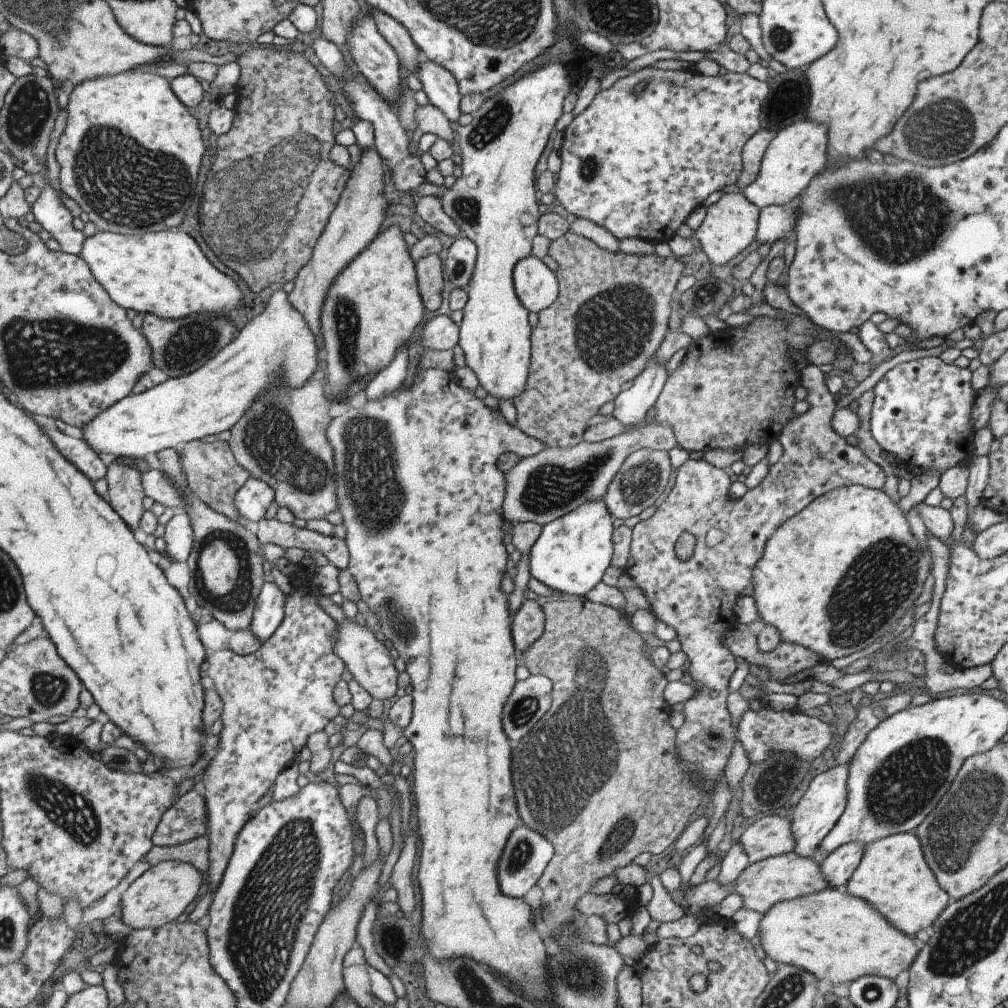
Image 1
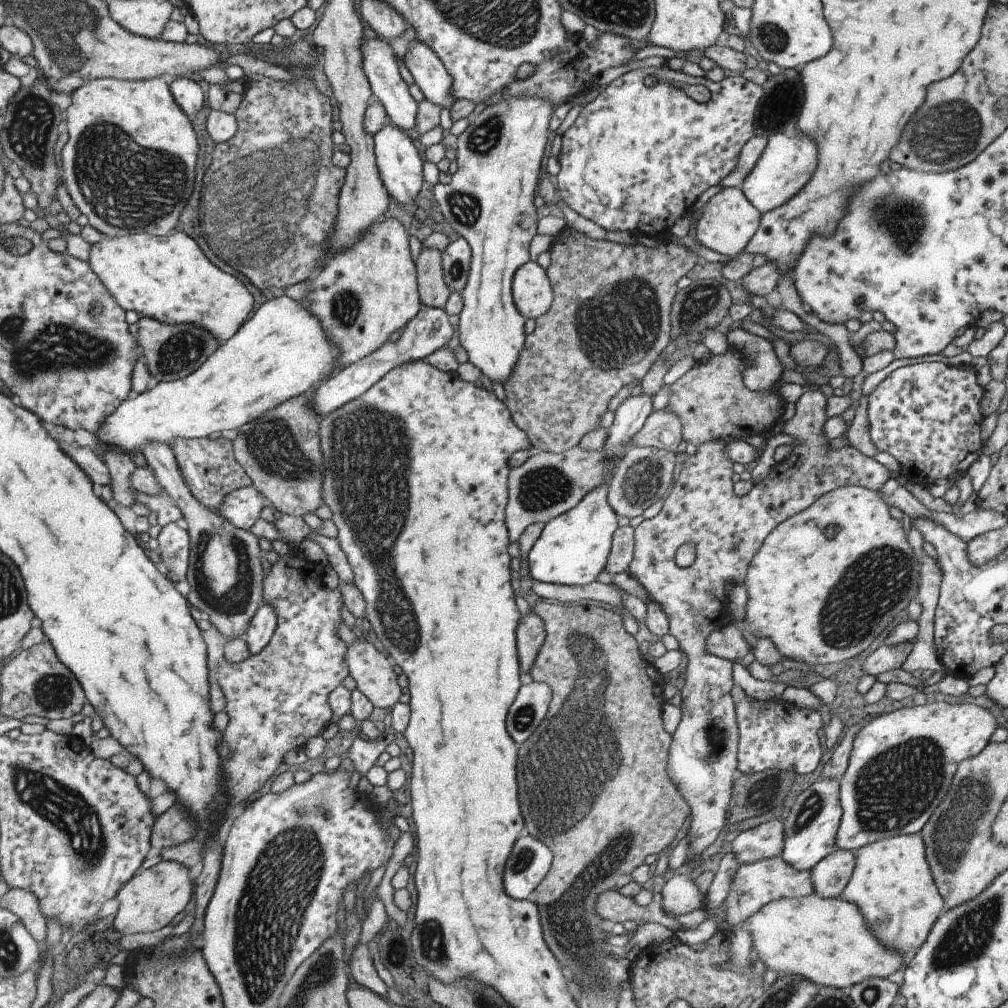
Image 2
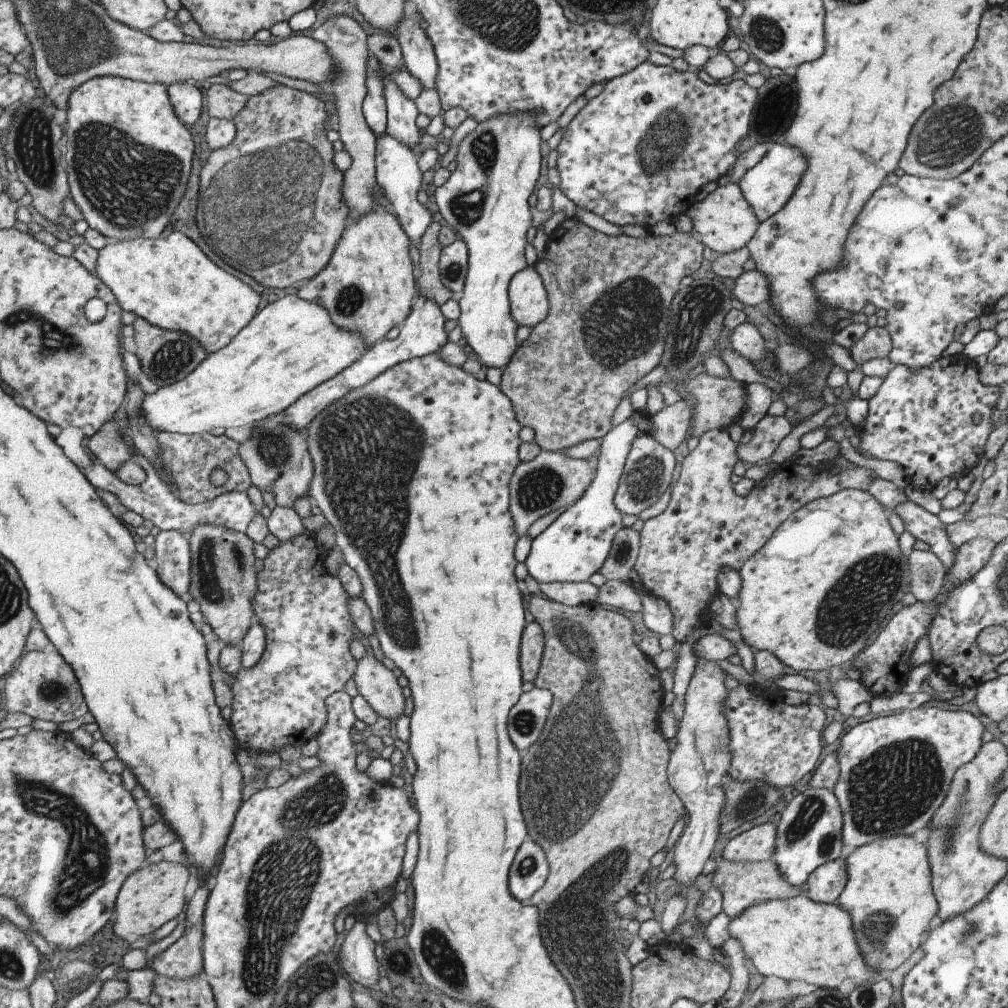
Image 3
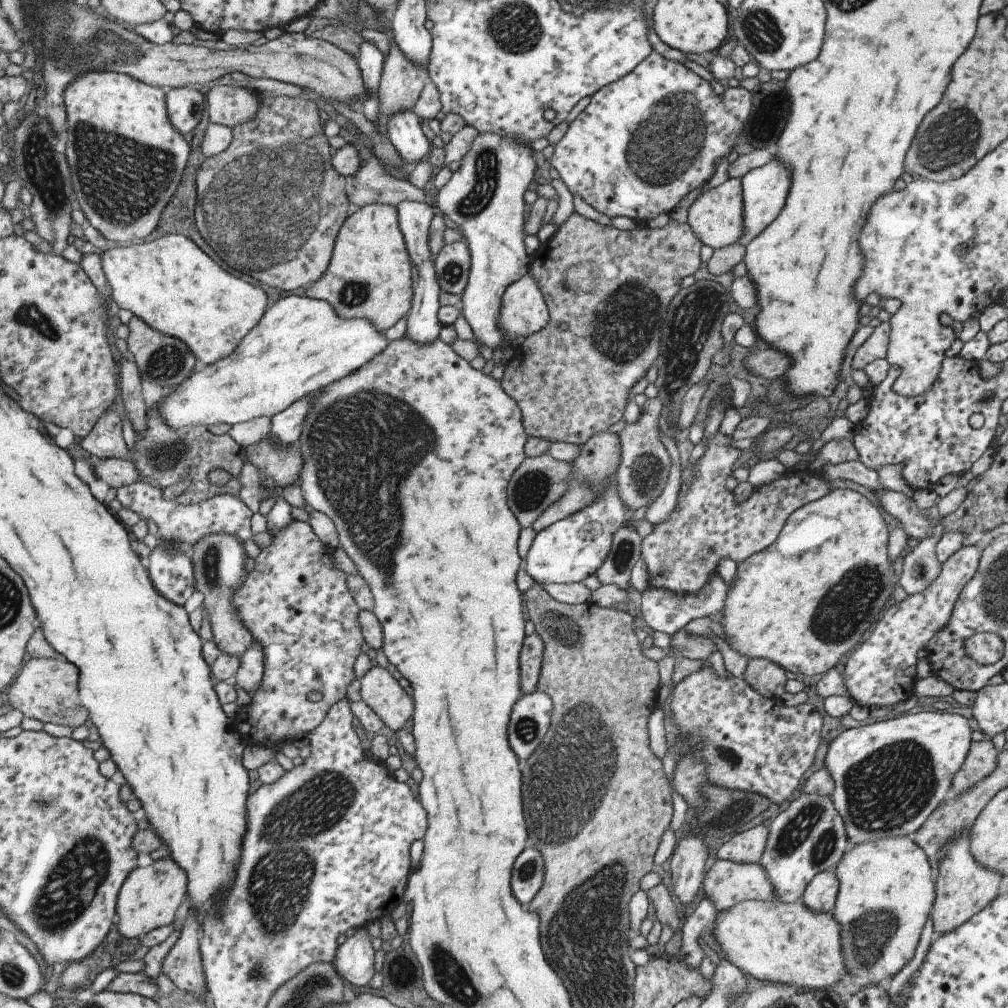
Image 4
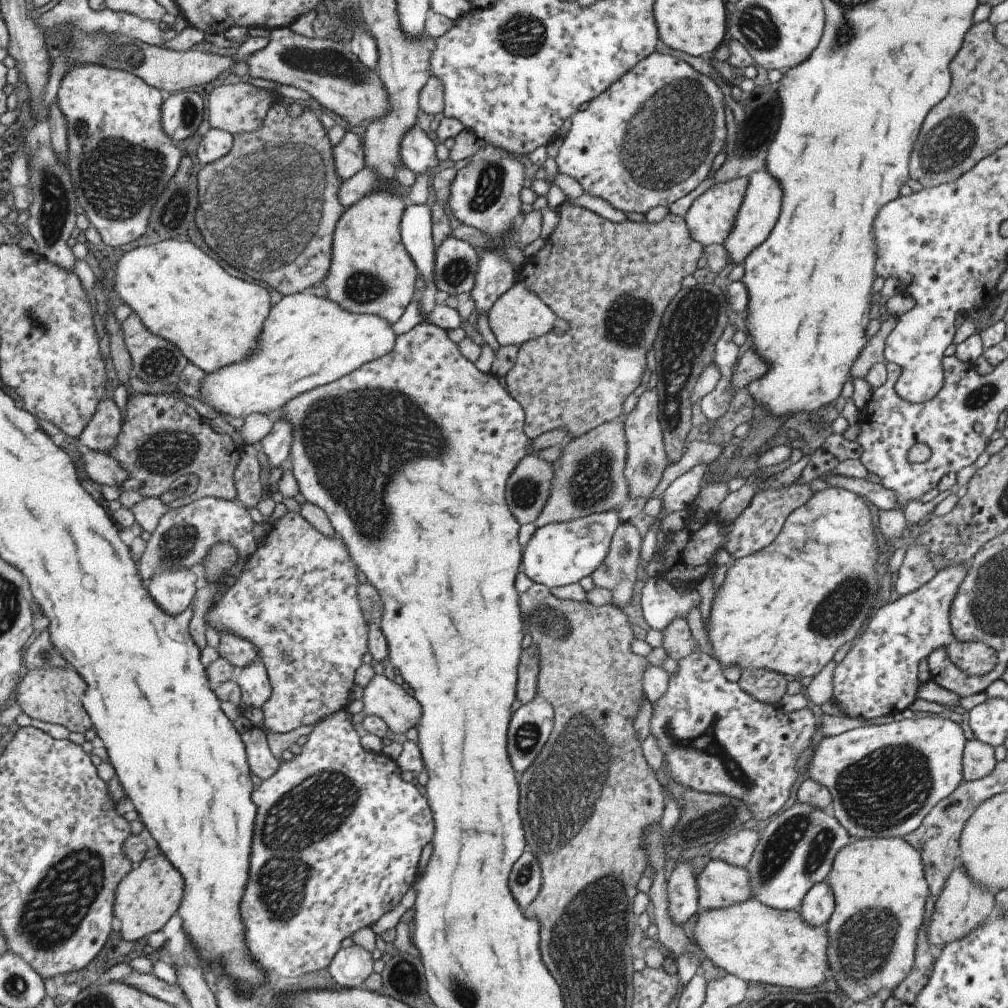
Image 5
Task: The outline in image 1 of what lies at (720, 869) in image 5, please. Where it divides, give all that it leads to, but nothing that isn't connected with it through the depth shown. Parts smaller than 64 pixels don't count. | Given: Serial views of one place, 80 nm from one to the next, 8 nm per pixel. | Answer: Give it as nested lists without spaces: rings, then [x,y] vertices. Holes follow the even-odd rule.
[[[795,852],[770,857],[741,870],[735,880],[735,893],[743,900],[742,908],[765,914],[777,902],[785,902],[827,889],[829,880],[821,876],[820,860],[816,857],[801,858]]]

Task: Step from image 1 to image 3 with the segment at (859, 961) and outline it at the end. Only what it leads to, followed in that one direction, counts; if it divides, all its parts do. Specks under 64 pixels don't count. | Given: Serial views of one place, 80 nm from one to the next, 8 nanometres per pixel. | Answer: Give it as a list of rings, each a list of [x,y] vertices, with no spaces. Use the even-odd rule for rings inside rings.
[[[801,890],[794,897],[760,902],[729,919],[727,932],[735,938],[746,958],[751,960],[749,968],[761,976],[775,976],[785,982],[803,980],[807,984],[815,984],[819,989],[838,988],[842,980],[849,980],[855,986],[871,980],[875,975],[868,968],[855,942],[848,914],[836,904],[819,904],[809,900]]]

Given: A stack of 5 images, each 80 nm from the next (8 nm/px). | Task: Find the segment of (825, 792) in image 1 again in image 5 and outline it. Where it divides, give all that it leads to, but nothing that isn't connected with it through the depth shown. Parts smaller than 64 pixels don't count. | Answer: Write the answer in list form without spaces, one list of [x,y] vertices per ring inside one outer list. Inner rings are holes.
[[[795,803],[790,808],[777,814],[763,830],[758,832],[758,839],[749,862],[743,867],[748,874],[750,898],[762,905],[780,911],[797,911],[805,893],[817,883],[826,880],[831,861],[835,853],[850,843],[851,836],[826,810],[820,811],[803,803]]]

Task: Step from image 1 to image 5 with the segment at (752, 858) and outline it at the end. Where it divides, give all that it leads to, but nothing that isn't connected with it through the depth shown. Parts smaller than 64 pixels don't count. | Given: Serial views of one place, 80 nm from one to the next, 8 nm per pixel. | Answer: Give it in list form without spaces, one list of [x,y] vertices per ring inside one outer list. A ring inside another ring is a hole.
[[[735,830],[729,836],[717,841],[709,850],[709,858],[717,859],[737,868],[744,867],[751,858],[758,839],[758,832]]]

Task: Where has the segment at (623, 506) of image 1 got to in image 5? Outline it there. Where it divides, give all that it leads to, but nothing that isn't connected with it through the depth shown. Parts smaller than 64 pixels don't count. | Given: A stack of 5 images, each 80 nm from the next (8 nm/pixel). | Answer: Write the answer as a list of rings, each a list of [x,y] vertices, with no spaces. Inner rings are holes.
[[[645,389],[637,397],[635,407],[622,416],[626,442],[626,465],[624,477],[628,482],[629,498],[649,496],[655,488],[663,469],[667,466],[662,441],[662,428],[658,421],[658,394],[654,389]]]

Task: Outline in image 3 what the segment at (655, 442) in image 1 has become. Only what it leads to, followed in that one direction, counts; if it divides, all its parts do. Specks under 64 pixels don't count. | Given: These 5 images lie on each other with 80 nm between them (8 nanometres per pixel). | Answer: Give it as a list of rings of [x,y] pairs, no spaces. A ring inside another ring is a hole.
[[[683,396],[673,404],[663,407],[654,415],[648,416],[650,422],[655,427],[655,432],[648,433],[659,444],[667,450],[672,451],[677,445],[687,438],[692,419],[692,408],[694,402],[691,398]],[[541,451],[532,460],[519,462],[508,482],[508,509],[518,538],[540,516],[575,503],[593,480],[594,468],[593,459],[571,459],[553,451]]]

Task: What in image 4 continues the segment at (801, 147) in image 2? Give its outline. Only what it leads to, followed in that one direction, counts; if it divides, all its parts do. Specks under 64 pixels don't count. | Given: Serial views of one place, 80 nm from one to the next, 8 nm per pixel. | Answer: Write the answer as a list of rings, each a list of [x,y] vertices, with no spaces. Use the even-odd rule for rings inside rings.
[[[773,158],[763,166],[747,171],[739,180],[742,190],[742,237],[735,243],[745,246],[750,240],[753,240],[758,234],[761,234],[773,220],[779,210],[783,208],[785,194],[789,190],[789,172],[779,166],[778,159]]]

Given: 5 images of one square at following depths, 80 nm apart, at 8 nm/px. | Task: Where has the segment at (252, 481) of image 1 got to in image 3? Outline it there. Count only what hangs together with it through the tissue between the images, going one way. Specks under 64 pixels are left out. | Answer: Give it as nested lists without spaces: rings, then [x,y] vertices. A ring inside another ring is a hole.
[[[133,444],[132,447],[133,453],[131,458],[143,470],[145,475],[144,481],[141,481],[138,485],[128,485],[122,483],[120,480],[117,480],[115,475],[109,472],[105,467],[96,466],[93,462],[90,462],[92,464],[90,466],[91,470],[89,470],[89,474],[85,476],[85,478],[89,480],[89,484],[91,484],[93,488],[103,488],[103,490],[111,492],[111,494],[113,494],[113,496],[115,496],[115,498],[117,498],[117,500],[123,504],[125,508],[135,511],[135,514],[141,515],[145,520],[149,520],[153,526],[156,526],[161,531],[177,531],[187,537],[189,532],[197,525],[216,525],[217,527],[231,529],[232,531],[237,531],[238,533],[244,533],[245,530],[247,530],[247,524],[249,524],[249,521],[253,518],[253,514],[255,514],[256,510],[252,507],[251,501],[247,498],[247,495],[243,490],[227,491],[226,493],[217,495],[209,501],[188,505],[187,503],[180,501],[175,494],[171,494],[168,486],[159,478],[159,476],[157,476],[153,466],[143,455],[139,453],[136,448],[134,448]]]

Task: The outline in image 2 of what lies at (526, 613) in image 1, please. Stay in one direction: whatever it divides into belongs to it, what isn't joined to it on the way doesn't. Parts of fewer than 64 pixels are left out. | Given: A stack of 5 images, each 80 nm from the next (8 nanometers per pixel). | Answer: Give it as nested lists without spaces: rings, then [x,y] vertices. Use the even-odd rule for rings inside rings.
[[[530,610],[527,616],[520,616],[515,630],[517,658],[521,672],[530,672],[541,643],[544,641],[543,621]]]

